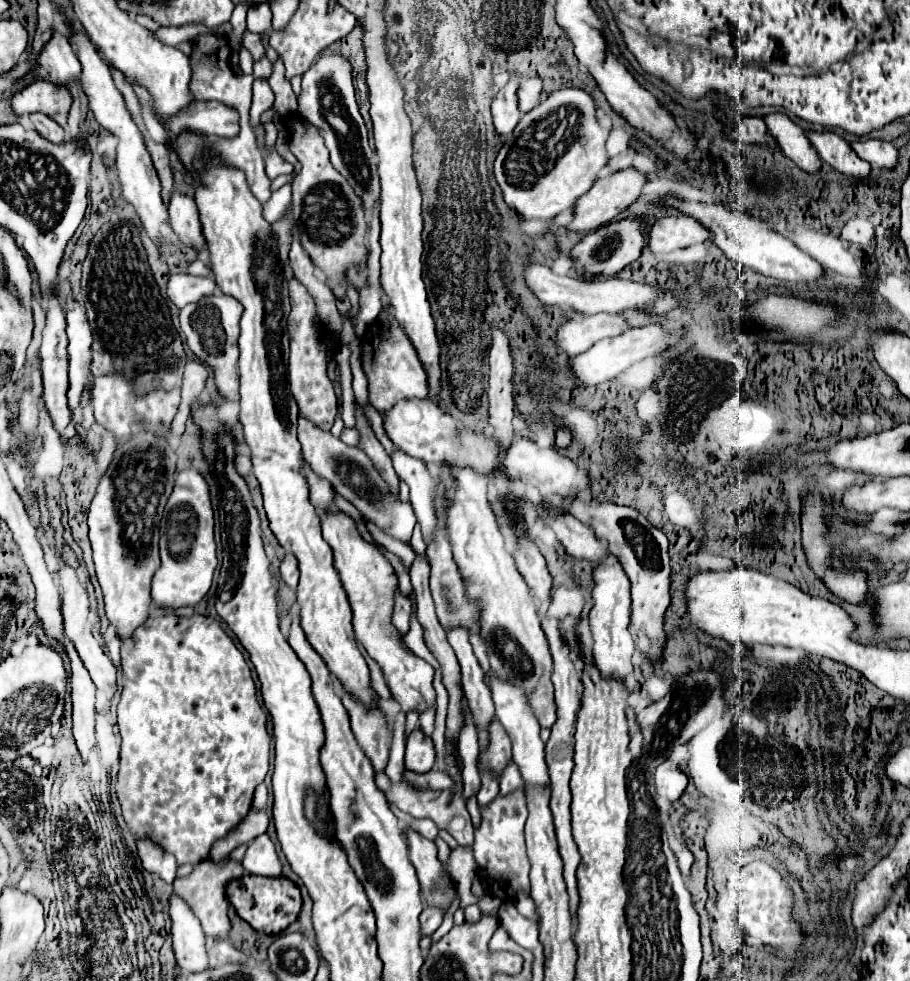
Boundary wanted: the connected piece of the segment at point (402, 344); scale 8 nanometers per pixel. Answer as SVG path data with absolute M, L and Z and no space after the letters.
M387 314L387 324L365 330L361 338L361 366L369 384L369 402L379 412L403 398L427 398L427 374L415 356L415 348L411 348L411 342L391 314Z

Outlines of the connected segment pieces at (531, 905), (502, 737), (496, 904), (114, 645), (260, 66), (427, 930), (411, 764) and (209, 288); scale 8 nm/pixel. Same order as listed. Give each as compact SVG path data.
M517 896L517 902L513 902L513 904L515 904L515 908L517 908L523 916L535 920L535 902L533 902L529 896L527 896L527 898L519 898L519 896Z
M495 720L491 726L491 744L485 754L479 756L479 768L491 768L497 776L501 776L501 770L511 760L511 740L505 732L505 728Z
M486 894L480 902L478 902L482 915L496 915L501 904L502 901L499 898L495 898L490 894Z
M109 626L109 643L107 644L108 655L113 661L114 665L118 668L121 668L121 656L120 656L120 647L122 644L121 638L117 636L115 628Z
M263 56L259 62L254 63L253 65L253 76L255 79L265 78L269 79L272 74L273 66L269 61L267 56Z
M425 908L419 914L419 926L421 926L421 936L431 936L443 922L443 912L439 908Z
M415 728L407 736L405 746L405 768L411 772L429 772L435 764L435 748L427 734L423 734L421 728Z
M171 274L167 280L167 300L177 308L183 308L189 302L201 300L203 296L211 296L217 284L211 276L197 278L189 274Z

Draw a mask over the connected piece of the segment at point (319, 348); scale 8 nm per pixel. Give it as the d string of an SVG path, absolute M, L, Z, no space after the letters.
M293 278L289 282L289 300L291 300L291 314L287 318L287 330L289 330L289 364L287 364L287 382L289 382L289 392L295 398L299 406L299 416L305 420L317 424L319 428L330 431L337 413L337 397L333 384L327 378L327 356L331 348L335 348L335 340L325 336L321 340L315 330L313 330L313 320L317 316L313 298L307 294L307 290Z

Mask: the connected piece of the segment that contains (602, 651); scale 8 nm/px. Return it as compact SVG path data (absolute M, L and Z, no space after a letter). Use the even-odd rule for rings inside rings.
M609 554L605 560L597 560L593 564L593 580L595 580L595 588L591 592L593 608L589 612L589 628L593 636L593 648L591 648L593 664L603 678L613 676L621 682L627 682L627 674L633 670L631 656L635 652L635 640L629 632L629 614L631 614L629 578L621 562L613 554Z

